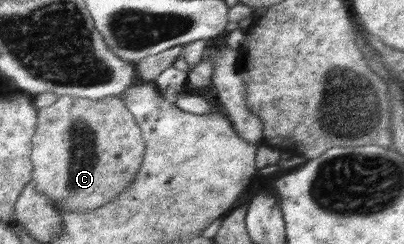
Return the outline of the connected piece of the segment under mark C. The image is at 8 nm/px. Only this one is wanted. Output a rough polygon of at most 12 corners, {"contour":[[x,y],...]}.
{"contour":[[120,96],[40,109],[32,178],[54,207],[99,208],[144,157]]}

